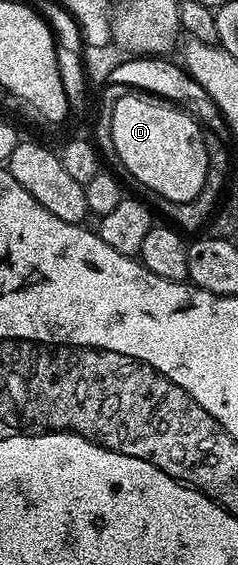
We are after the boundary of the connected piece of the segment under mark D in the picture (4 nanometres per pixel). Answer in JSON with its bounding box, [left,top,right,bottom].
[112,93,208,203]

